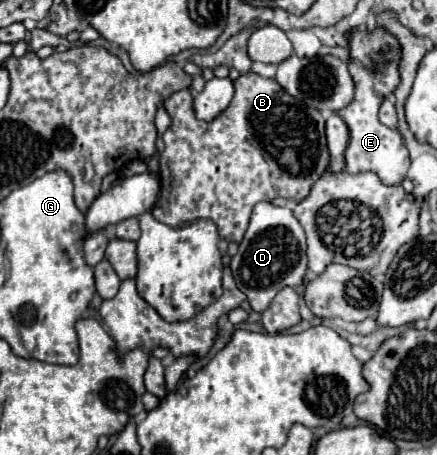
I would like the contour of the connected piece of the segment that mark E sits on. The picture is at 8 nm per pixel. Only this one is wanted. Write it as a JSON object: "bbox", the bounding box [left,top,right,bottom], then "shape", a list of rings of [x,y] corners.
{"bbox":[336,28,410,184],"shape":[[[386,28],[352,30],[352,34],[348,34],[348,50],[348,68],[352,80],[356,82],[356,94],[344,110],[336,112],[340,114],[340,118],[344,118],[350,132],[348,148],[344,154],[344,170],[348,174],[374,172],[384,184],[400,184],[406,178],[410,166],[408,148],[406,144],[402,144],[402,134],[398,130],[392,130],[378,120],[380,102],[400,84],[400,42]]]}

